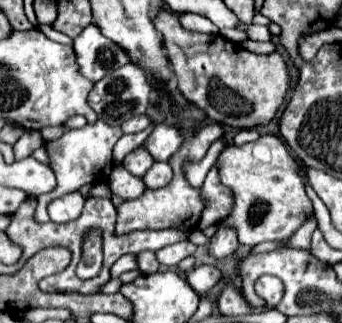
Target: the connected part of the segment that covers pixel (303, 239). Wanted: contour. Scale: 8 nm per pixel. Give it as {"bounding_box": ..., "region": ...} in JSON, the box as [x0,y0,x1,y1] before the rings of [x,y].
{"bounding_box":[287,219,317,247],"region":[[[309,219],[309,221],[299,229],[299,233],[295,233],[295,235],[289,237],[287,247],[309,247],[309,243],[311,243],[311,233],[315,231],[315,227],[317,227],[317,221],[315,221],[315,219]]]}

